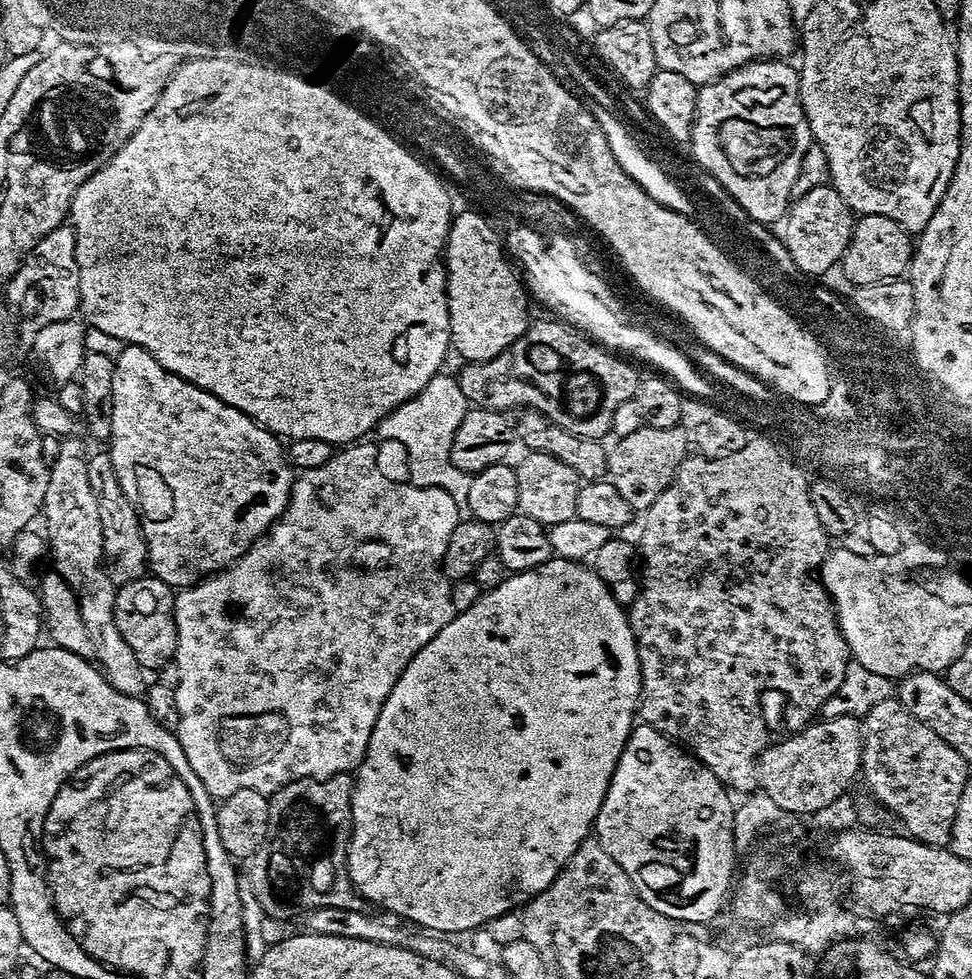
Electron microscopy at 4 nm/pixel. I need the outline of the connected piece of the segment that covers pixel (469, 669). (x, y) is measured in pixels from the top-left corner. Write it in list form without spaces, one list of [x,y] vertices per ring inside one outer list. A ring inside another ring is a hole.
[[[553,558],[546,561],[545,564],[539,564],[537,568],[531,568],[529,572],[513,572],[505,575],[504,580],[498,586],[481,591],[478,602],[474,602],[474,606],[470,606],[470,610],[455,613],[451,622],[442,626],[442,630],[438,630],[438,634],[434,634],[434,638],[430,638],[430,642],[426,642],[426,646],[422,646],[422,650],[418,650],[418,654],[414,654],[414,658],[406,666],[406,670],[402,670],[398,682],[394,682],[394,690],[390,690],[390,694],[378,714],[378,722],[374,722],[374,730],[370,734],[366,754],[362,758],[360,767],[354,773],[352,786],[352,836],[348,839],[348,873],[352,879],[352,885],[356,887],[362,899],[369,905],[377,904],[380,907],[377,909],[399,917],[409,924],[417,924],[420,928],[438,930],[445,934],[468,932],[471,928],[483,929],[484,924],[490,918],[496,918],[498,914],[506,914],[519,909],[529,900],[534,899],[542,890],[546,890],[546,886],[550,886],[550,882],[554,882],[554,878],[564,868],[565,862],[572,857],[574,850],[578,850],[582,841],[589,839],[590,829],[596,823],[596,815],[606,798],[608,784],[612,781],[618,758],[633,730],[639,707],[640,663],[638,662],[636,639],[628,621],[628,613],[625,605],[618,603],[612,597],[611,588],[604,583],[603,578],[598,575],[595,568],[578,560]]]

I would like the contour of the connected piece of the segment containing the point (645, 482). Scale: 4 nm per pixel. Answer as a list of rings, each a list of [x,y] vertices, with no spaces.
[[[645,426],[634,430],[634,434],[619,437],[615,441],[616,445],[611,445],[607,449],[608,472],[606,478],[614,486],[614,490],[618,490],[618,494],[622,494],[622,498],[626,498],[626,502],[630,502],[633,510],[643,510],[652,505],[657,500],[658,494],[662,494],[662,490],[666,490],[666,486],[670,486],[674,474],[680,469],[680,464],[689,455],[690,436],[687,431],[684,433],[682,429],[683,427],[680,426],[666,429]]]

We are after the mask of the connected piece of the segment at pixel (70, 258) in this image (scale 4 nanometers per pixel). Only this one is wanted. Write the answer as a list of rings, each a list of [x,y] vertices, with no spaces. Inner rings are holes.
[[[70,226],[50,230],[20,261],[20,269],[8,279],[7,307],[13,313],[24,312],[24,328],[28,334],[48,323],[71,320],[80,307],[80,275],[76,261],[76,231]]]

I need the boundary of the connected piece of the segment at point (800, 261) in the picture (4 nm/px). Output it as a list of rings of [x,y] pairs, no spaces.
[[[831,183],[814,186],[814,190],[795,197],[789,203],[784,219],[778,224],[778,237],[793,262],[811,278],[820,278],[823,272],[835,269],[852,240],[852,228],[857,217],[852,208],[842,202],[842,194]]]

